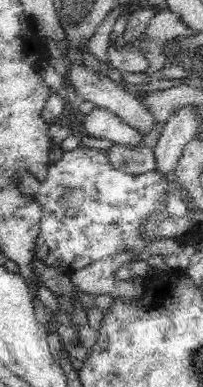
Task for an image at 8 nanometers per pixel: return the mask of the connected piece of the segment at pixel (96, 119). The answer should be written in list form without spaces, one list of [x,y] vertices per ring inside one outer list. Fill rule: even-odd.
[[[104,107],[93,108],[81,117],[80,126],[85,133],[96,139],[108,140],[127,148],[142,146],[142,134]]]

